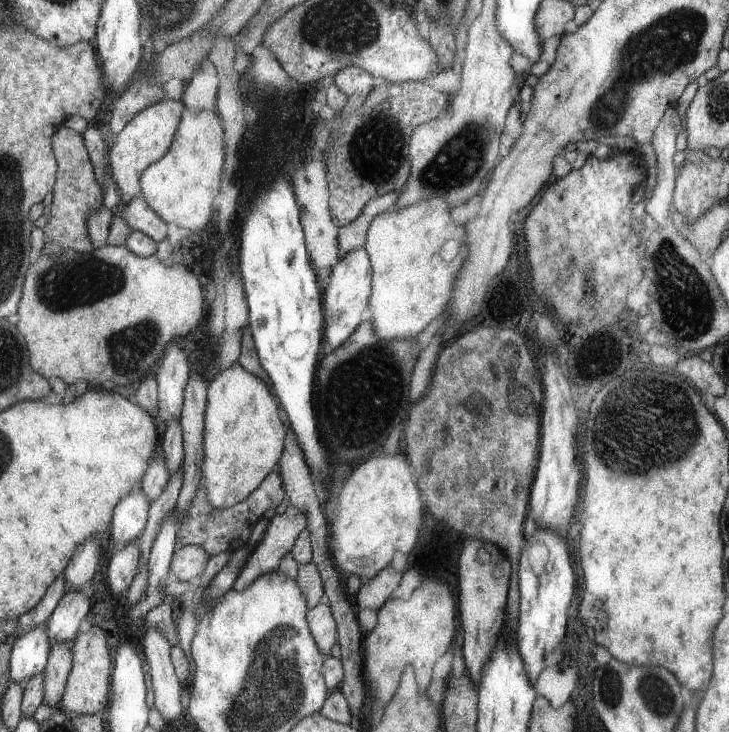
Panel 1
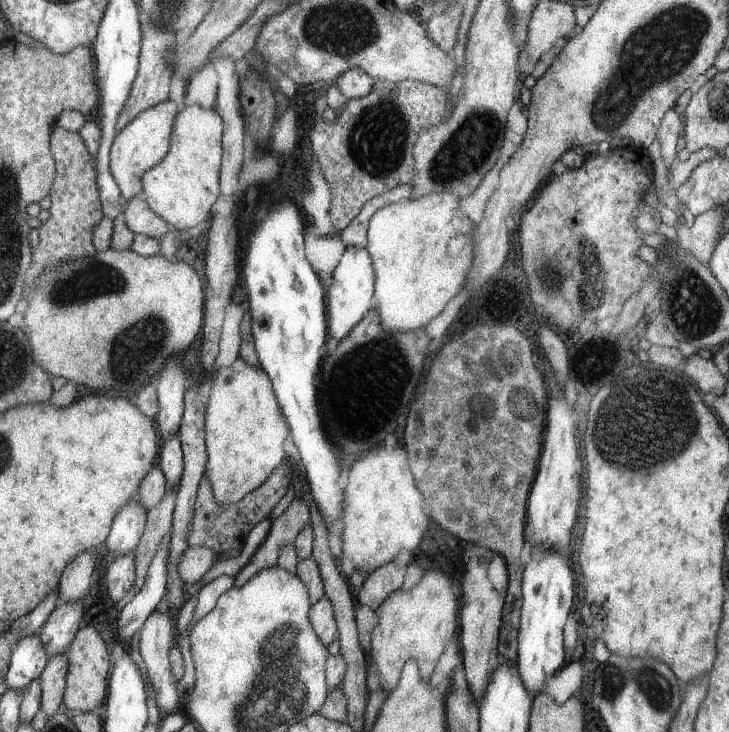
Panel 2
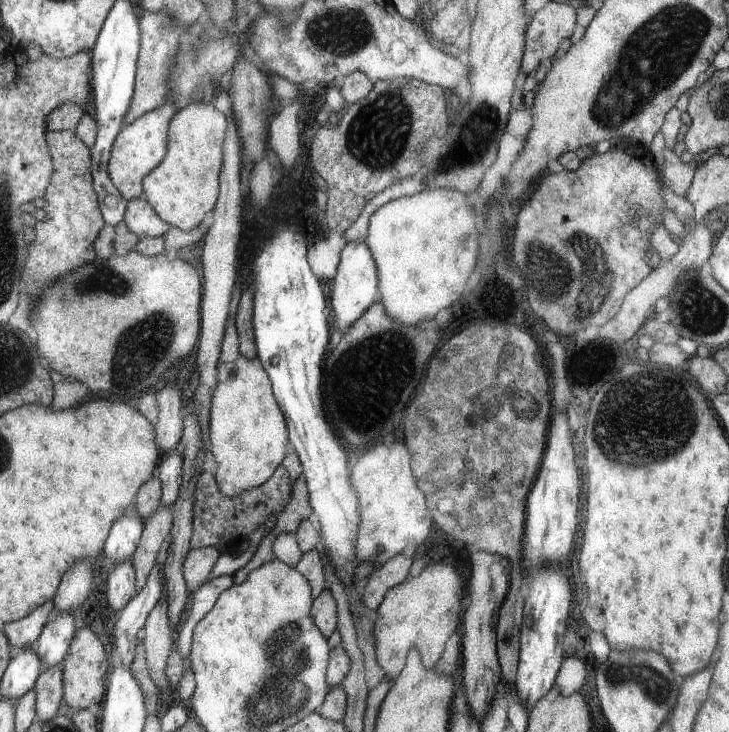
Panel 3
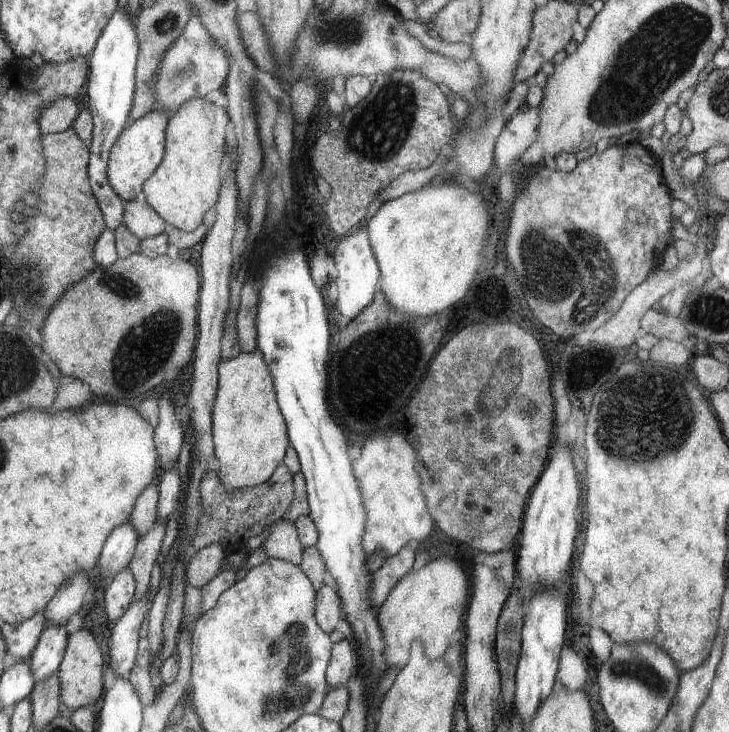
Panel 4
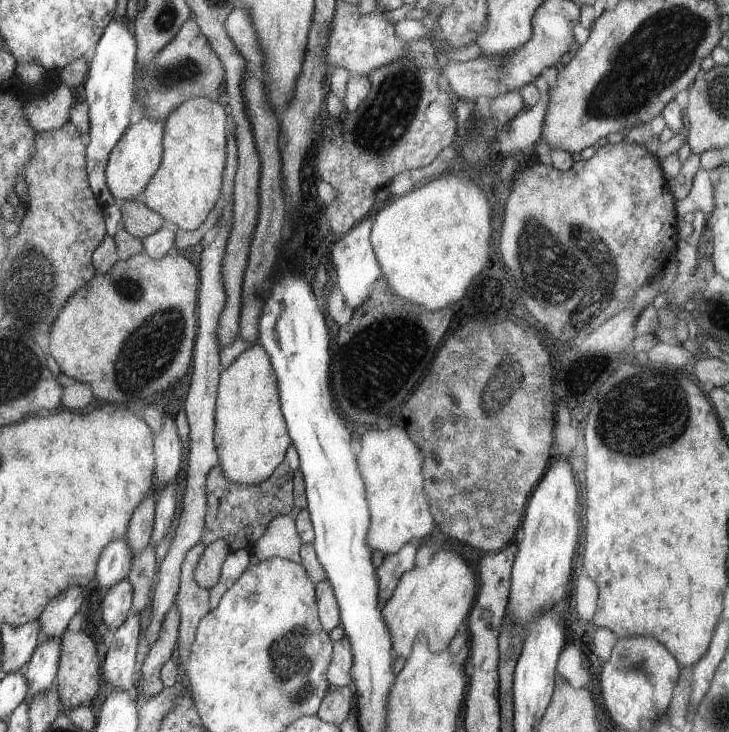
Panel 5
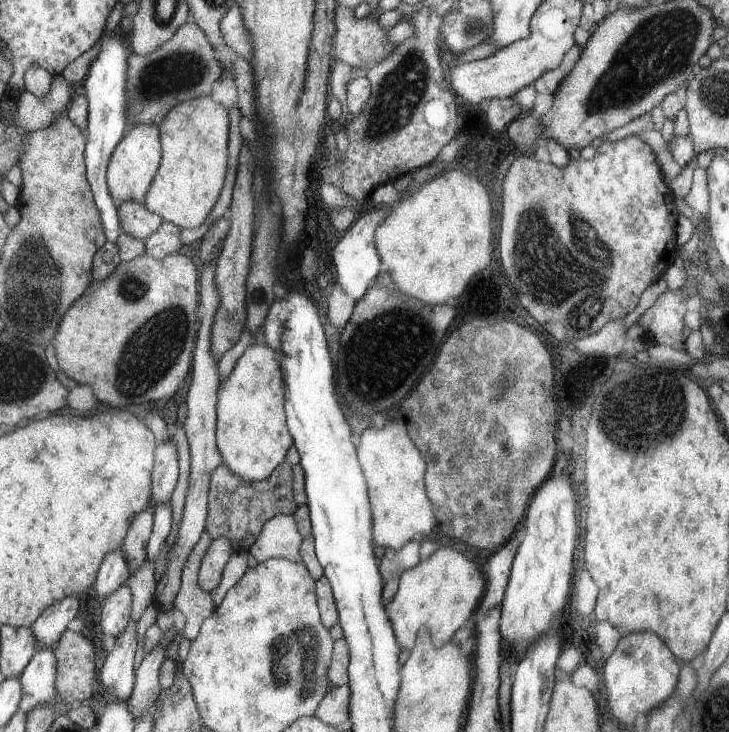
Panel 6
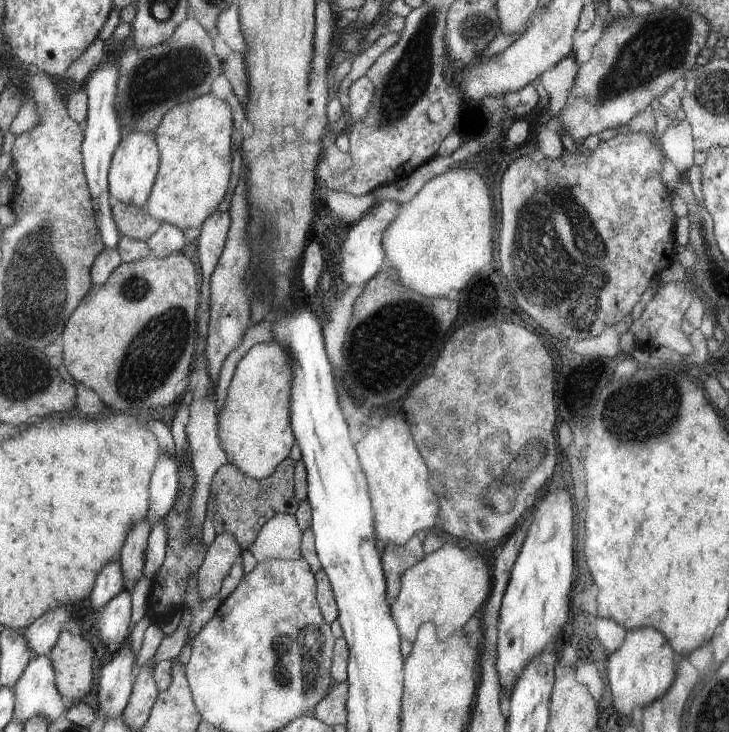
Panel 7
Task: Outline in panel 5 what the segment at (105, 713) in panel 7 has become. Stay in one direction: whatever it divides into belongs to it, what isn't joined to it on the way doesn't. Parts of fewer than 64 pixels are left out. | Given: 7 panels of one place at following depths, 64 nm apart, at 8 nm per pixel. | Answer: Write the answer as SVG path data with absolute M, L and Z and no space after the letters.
M140 613L130 614L127 620L112 632L111 644L108 646L103 664L104 680L109 690L135 692L134 675L140 633Z

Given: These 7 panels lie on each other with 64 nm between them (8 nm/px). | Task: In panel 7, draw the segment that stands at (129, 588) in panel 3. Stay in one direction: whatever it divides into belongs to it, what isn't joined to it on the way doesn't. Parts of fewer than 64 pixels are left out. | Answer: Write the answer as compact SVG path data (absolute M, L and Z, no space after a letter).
M125 588L106 603L100 612L97 625L99 639L106 643L106 646L122 644L126 640L130 626L130 594Z

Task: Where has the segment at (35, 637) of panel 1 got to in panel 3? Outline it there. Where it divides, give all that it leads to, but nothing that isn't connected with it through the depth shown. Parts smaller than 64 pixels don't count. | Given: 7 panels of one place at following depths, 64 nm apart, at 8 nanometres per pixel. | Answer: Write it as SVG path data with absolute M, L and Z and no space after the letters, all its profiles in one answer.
M22 649L15 653L1 686L4 699L18 701L37 687L44 672L40 655L32 649Z

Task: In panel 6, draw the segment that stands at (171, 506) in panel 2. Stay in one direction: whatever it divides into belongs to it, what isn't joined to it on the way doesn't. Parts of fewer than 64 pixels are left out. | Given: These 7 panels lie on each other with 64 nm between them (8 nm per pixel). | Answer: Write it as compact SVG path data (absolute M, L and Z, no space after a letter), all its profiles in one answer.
M146 560L135 573L130 574L127 585L135 594L135 601L132 602L132 620L138 622L144 609L154 603L155 590L157 589L158 576L155 575L155 566Z

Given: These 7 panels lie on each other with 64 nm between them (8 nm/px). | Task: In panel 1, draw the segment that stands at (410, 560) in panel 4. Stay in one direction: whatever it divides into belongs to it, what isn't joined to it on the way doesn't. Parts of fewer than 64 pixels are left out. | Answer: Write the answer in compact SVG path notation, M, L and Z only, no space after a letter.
M392 566L379 570L375 577L369 578L353 598L355 608L371 608L377 611L391 598L391 594L400 586L402 574Z

